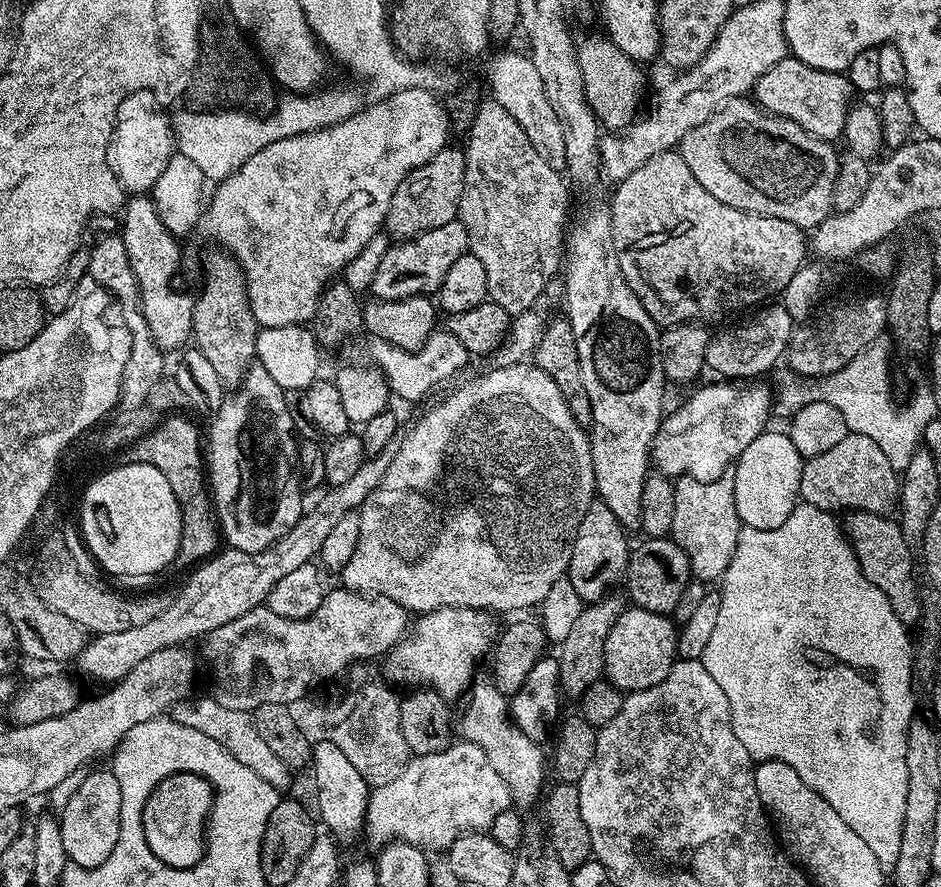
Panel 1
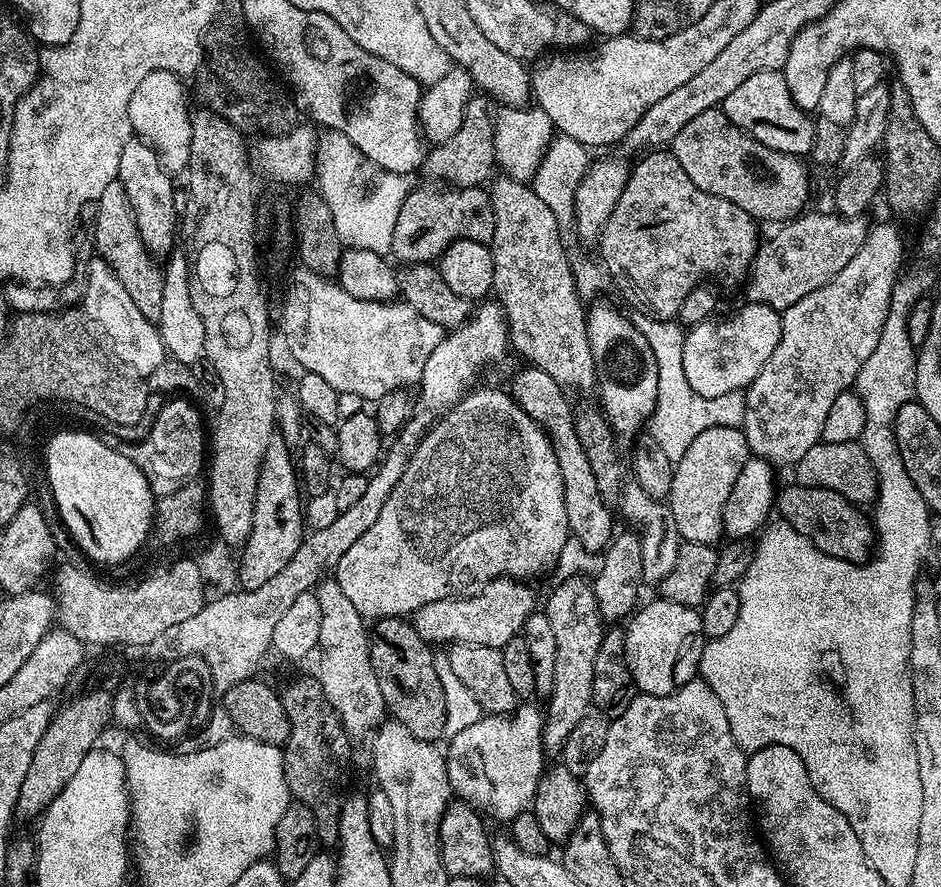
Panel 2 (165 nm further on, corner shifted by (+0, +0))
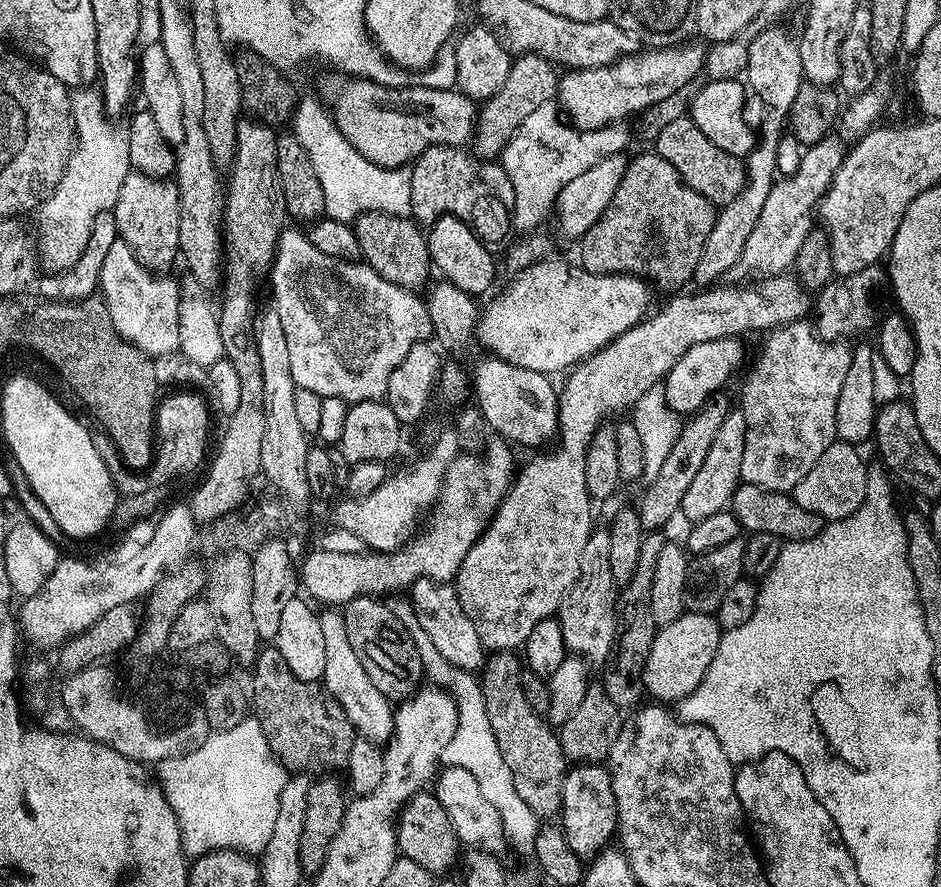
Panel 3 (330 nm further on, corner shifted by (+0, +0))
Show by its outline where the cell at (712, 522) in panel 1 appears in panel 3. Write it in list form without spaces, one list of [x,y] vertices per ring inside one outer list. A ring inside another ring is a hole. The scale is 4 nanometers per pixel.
[[[739,410],[729,411],[728,417],[722,422],[694,482],[682,494],[680,512],[688,519],[688,522],[705,520],[710,514],[718,514],[725,511],[731,505],[732,495],[739,484],[740,471],[742,470],[742,450],[746,450],[746,418]]]

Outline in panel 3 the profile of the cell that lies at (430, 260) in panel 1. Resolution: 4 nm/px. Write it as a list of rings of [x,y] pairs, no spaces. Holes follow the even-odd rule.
[[[431,144],[417,156],[410,171],[411,219],[430,226],[439,216],[456,216],[484,244],[495,246],[514,232],[514,187],[500,162],[481,158],[455,144]]]

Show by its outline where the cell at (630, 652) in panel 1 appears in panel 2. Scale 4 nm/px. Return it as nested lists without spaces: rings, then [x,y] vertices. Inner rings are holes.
[[[663,598],[655,599],[645,608],[637,607],[627,621],[624,628],[624,660],[630,666],[630,674],[634,678],[637,689],[643,695],[669,696],[697,679],[706,637],[702,630],[702,618],[697,609],[690,606],[678,606],[678,602],[670,602]]]

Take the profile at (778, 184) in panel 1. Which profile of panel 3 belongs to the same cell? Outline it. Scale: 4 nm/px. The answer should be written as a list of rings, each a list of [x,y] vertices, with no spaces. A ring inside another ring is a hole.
[[[684,114],[666,121],[656,136],[654,151],[666,158],[666,162],[670,162],[674,170],[678,170],[686,186],[698,190],[702,198],[714,205],[723,206],[734,202],[734,198],[738,198],[738,194],[744,189],[745,161],[741,157],[726,154],[726,150],[718,150],[718,146],[714,146],[714,142],[710,142],[710,138],[706,138],[706,134],[698,130],[698,126],[694,126],[691,115]]]

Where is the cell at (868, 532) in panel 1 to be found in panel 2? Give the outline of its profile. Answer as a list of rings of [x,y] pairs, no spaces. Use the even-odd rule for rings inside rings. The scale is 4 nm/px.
[[[789,483],[789,488],[781,487],[774,501],[779,519],[790,525],[798,534],[805,536],[818,550],[839,560],[850,560],[853,564],[863,564],[874,556],[876,530],[871,519],[863,516],[861,509],[842,494],[825,488],[811,488],[805,484]]]

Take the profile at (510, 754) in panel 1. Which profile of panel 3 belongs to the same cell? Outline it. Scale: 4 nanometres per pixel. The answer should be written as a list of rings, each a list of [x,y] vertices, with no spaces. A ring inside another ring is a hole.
[[[422,576],[413,582],[410,599],[414,606],[414,614],[418,614],[422,627],[426,634],[430,634],[434,647],[441,652],[442,658],[468,672],[479,673],[484,667],[486,649],[478,638],[478,630],[474,630],[474,622],[470,622],[455,587],[451,583]]]

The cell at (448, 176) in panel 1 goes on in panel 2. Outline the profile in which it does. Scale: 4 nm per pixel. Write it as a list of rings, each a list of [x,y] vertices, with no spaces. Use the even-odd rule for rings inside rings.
[[[473,95],[472,101],[464,111],[462,126],[446,142],[435,145],[425,155],[422,172],[429,176],[429,181],[443,182],[454,188],[478,188],[484,179],[497,167],[494,148],[493,117],[488,110],[490,100],[487,95]]]

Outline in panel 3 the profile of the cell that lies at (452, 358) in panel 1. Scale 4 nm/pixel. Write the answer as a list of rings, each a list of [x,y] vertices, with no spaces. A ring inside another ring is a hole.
[[[296,226],[285,227],[283,234],[278,238],[270,281],[272,280],[272,300],[276,303],[273,304],[274,310],[278,314],[278,318],[282,318],[282,330],[286,334],[286,346],[290,353],[290,374],[294,374],[297,388],[314,390],[314,394],[324,398],[342,398],[347,400],[349,405],[357,404],[363,400],[384,400],[386,382],[390,382],[390,374],[394,374],[394,369],[401,364],[402,358],[406,358],[406,354],[410,354],[410,349],[415,344],[423,344],[433,339],[434,333],[427,303],[421,297],[419,300],[416,297],[419,295],[415,291],[402,286],[394,286],[394,282],[386,282],[386,278],[382,278],[382,274],[375,272],[366,263],[355,260],[339,260],[338,258],[330,258],[330,254],[322,254],[322,250],[316,249],[314,242],[310,242],[303,231],[299,232],[298,229],[292,227]]]

